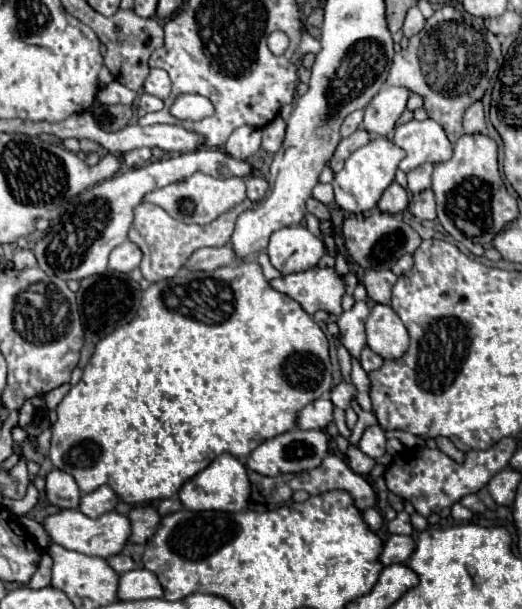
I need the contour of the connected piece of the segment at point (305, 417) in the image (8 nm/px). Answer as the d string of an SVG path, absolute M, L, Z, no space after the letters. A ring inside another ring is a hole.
M316 399L302 407L296 417L296 425L300 429L326 429L332 421L332 401L330 399Z

